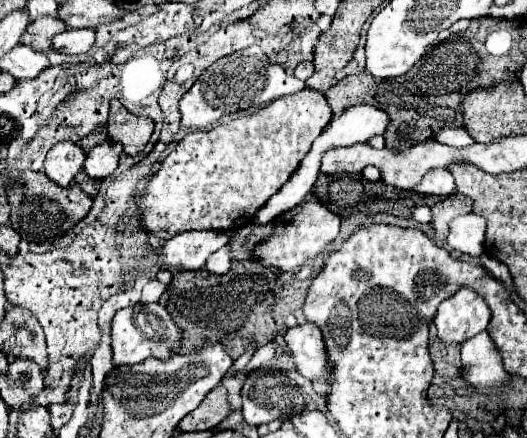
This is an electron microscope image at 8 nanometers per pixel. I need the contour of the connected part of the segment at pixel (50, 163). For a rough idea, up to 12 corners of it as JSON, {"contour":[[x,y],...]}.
{"contour":[[74,142],[54,144],[44,160],[46,176],[68,188],[84,166]]}

